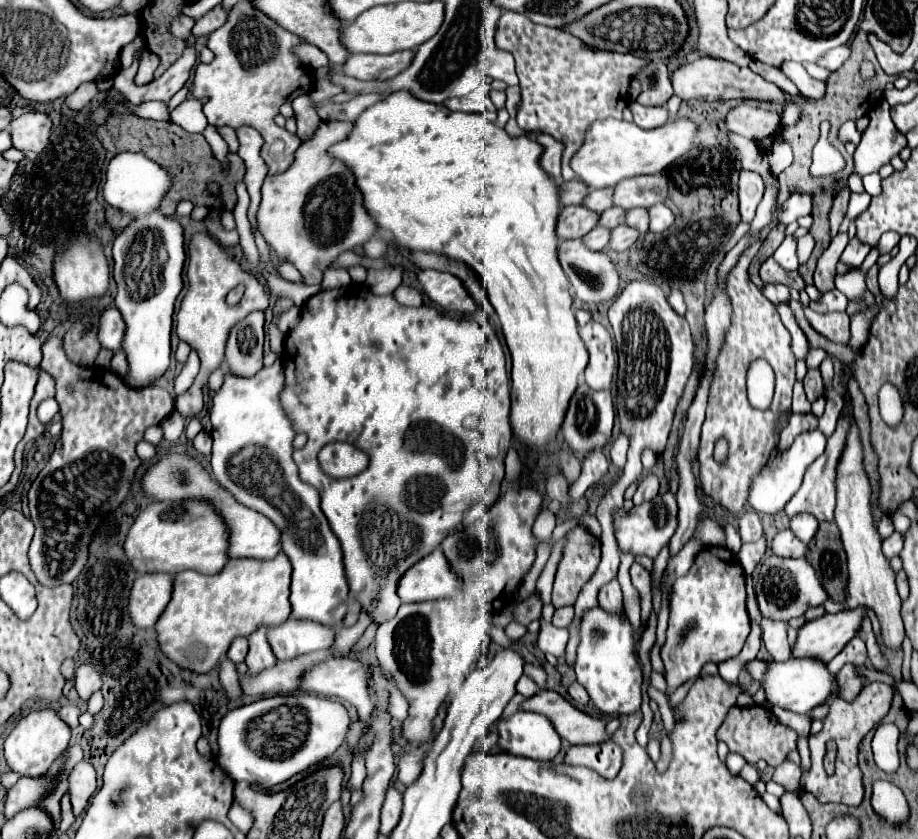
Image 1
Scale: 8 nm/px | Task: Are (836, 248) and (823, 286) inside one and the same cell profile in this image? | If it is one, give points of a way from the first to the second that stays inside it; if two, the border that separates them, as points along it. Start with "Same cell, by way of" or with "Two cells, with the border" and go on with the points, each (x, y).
Same cell, by way of (825, 267)

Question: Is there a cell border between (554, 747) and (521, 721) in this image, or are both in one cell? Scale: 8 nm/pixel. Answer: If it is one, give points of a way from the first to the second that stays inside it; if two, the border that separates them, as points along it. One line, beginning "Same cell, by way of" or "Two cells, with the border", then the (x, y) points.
Same cell, by way of (536, 737)

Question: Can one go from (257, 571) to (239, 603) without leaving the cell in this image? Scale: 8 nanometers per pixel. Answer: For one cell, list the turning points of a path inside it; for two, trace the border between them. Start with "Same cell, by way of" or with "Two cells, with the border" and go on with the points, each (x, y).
Same cell, by way of (250, 588)

